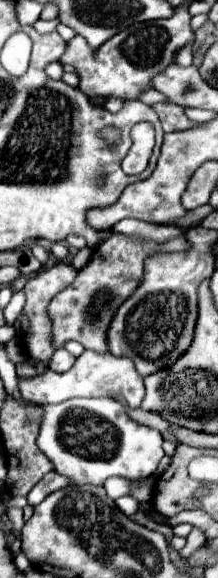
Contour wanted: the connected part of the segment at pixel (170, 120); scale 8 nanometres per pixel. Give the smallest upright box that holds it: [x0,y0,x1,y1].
[153,104,199,132]

